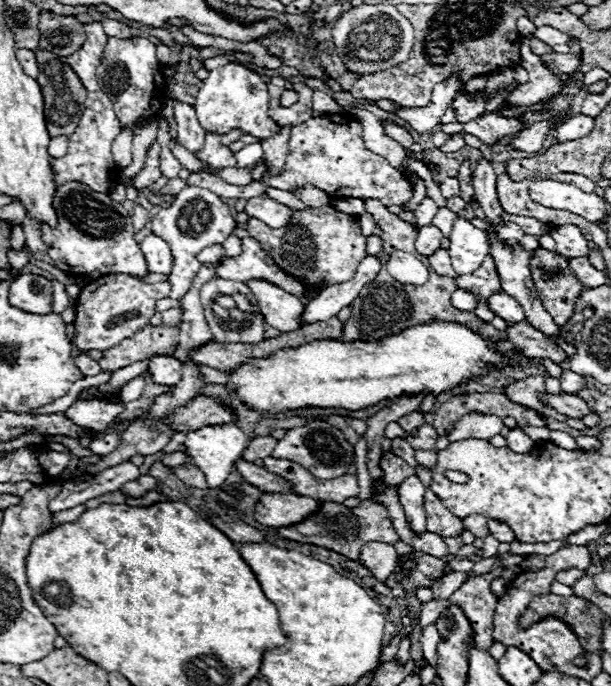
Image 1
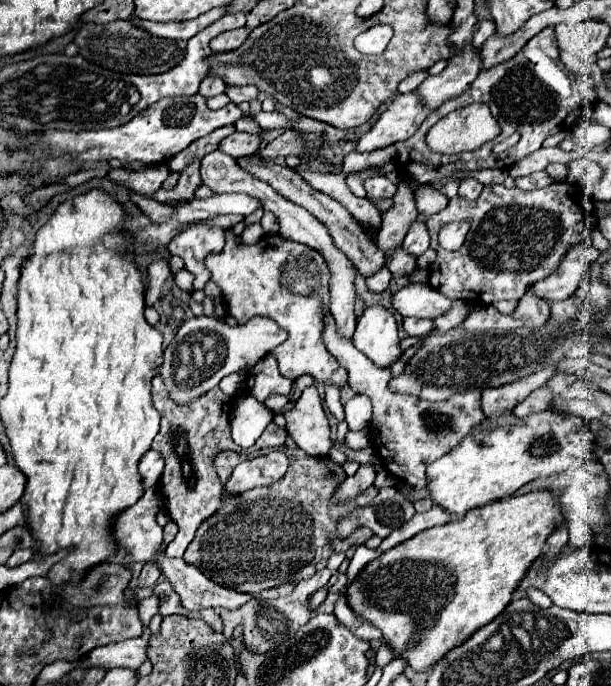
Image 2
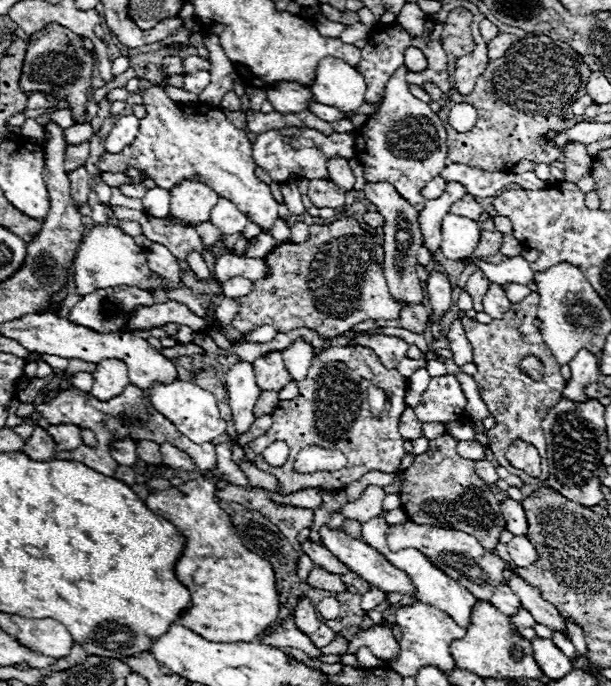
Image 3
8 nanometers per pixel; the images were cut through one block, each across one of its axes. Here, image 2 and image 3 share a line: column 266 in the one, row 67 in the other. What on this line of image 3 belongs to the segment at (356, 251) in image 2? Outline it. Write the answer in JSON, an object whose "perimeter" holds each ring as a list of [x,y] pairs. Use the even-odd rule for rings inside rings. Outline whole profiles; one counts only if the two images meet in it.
{"perimeter":[[[166,56],[162,60],[162,70],[164,70],[166,76],[170,76],[170,74],[184,74],[182,58],[178,58],[178,56]]]}

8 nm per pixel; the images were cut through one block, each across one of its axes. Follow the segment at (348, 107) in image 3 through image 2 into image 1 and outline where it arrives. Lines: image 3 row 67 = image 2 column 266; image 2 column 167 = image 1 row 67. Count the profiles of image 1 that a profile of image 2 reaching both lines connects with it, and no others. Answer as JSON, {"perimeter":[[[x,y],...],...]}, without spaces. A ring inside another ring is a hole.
{"perimeter":[[[362,4],[350,8],[336,20],[332,28],[332,36],[334,36],[336,50],[344,60],[346,68],[360,76],[386,70],[390,66],[408,60],[410,48],[414,44],[414,28],[410,20],[406,20],[396,10],[396,6],[390,4]]]}

